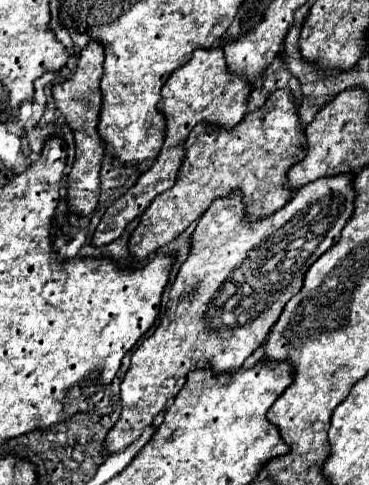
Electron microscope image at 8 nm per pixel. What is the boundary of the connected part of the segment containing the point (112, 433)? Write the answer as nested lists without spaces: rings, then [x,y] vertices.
[[[333,176],[333,178],[329,178],[329,180],[315,180],[313,184],[307,184],[305,188],[299,188],[299,190],[295,192],[295,196],[293,196],[281,210],[277,210],[273,216],[269,216],[269,218],[265,218],[265,220],[259,220],[259,222],[245,222],[245,220],[243,220],[243,202],[241,202],[241,196],[239,196],[239,194],[231,194],[231,196],[227,196],[227,198],[215,200],[215,202],[209,206],[209,210],[199,218],[199,222],[197,222],[197,226],[195,226],[195,230],[193,230],[189,256],[187,256],[187,260],[181,264],[181,268],[179,268],[179,272],[177,272],[177,278],[175,278],[175,282],[173,282],[173,286],[171,286],[171,292],[169,292],[169,314],[165,314],[165,318],[163,318],[161,324],[155,328],[155,332],[153,332],[149,338],[145,338],[145,340],[141,342],[141,346],[139,346],[139,348],[133,352],[133,356],[131,356],[131,366],[129,366],[129,370],[127,370],[123,382],[121,382],[121,416],[119,416],[117,424],[109,430],[109,434],[107,434],[105,440],[103,440],[103,456],[111,456],[111,454],[117,454],[117,452],[123,452],[123,450],[129,448],[133,442],[137,442],[139,436],[143,434],[143,430],[151,426],[153,418],[155,418],[155,416],[167,406],[167,402],[169,402],[171,398],[175,398],[175,394],[183,388],[183,384],[185,384],[185,374],[189,374],[189,372],[195,370],[195,368],[205,368],[205,366],[211,366],[211,370],[215,372],[215,376],[237,372],[237,370],[243,366],[245,358],[249,358],[249,356],[263,344],[269,328],[277,322],[277,318],[279,318],[283,306],[287,304],[287,300],[301,290],[303,276],[305,276],[309,264],[313,264],[313,260],[317,260],[317,256],[321,256],[323,252],[327,252],[329,246],[333,246],[333,244],[337,242],[337,238],[339,238],[339,234],[341,234],[341,228],[345,226],[345,222],[347,222],[347,218],[351,216],[351,210],[353,210],[353,186],[351,186],[351,182],[353,182],[353,176]]]

